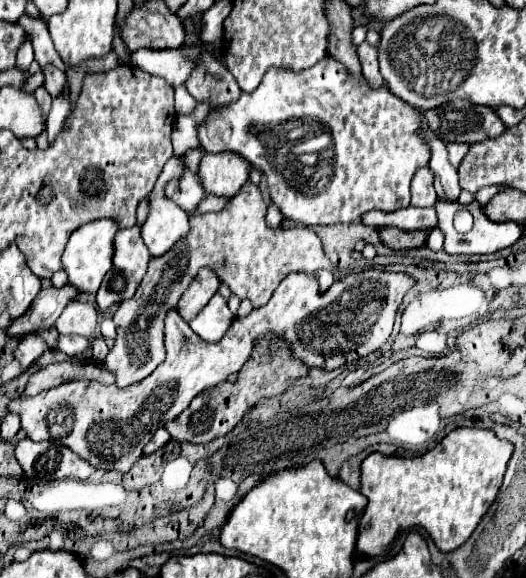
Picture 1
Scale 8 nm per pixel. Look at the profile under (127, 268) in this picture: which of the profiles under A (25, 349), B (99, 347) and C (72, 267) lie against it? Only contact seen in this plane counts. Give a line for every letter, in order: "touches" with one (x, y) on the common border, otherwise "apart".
A: apart
B: apart
C: touches (111, 260)

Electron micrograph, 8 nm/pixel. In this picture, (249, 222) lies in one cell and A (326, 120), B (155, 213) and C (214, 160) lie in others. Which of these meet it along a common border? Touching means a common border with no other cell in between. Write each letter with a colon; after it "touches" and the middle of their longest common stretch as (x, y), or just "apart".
A: touches (301, 225)
B: touches (176, 241)
C: touches (239, 189)

